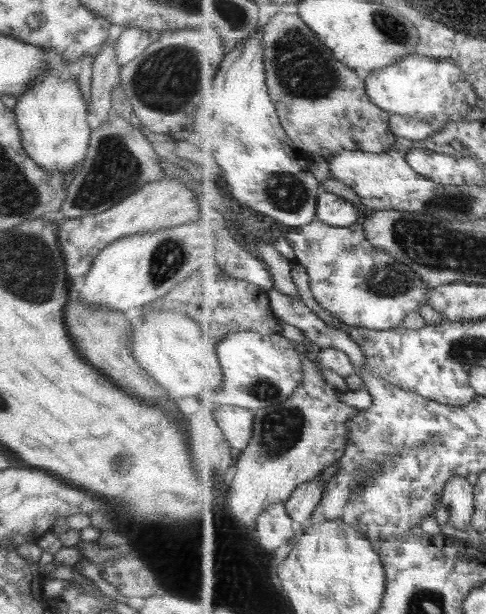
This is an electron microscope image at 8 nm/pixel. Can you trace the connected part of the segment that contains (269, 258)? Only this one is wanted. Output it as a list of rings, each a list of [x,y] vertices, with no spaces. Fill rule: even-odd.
[[[261,243],[261,245],[255,246],[254,250],[258,253],[258,258],[267,264],[275,282],[274,287],[285,295],[300,299],[297,287],[293,283],[293,277],[291,277],[291,267],[294,265],[294,260],[281,255],[275,249],[275,245],[271,243]]]

